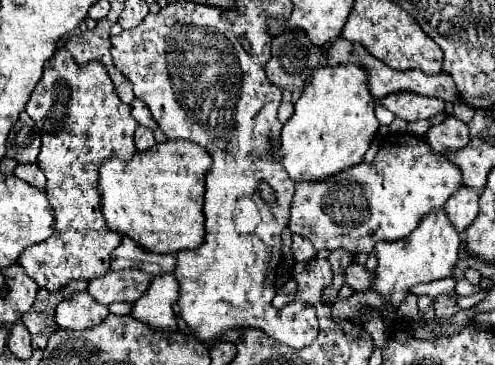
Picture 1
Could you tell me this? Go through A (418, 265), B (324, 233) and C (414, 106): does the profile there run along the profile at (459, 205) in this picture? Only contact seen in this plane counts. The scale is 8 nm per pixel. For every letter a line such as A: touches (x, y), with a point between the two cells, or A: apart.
A: touches (452, 223)
B: touches (450, 195)
C: apart

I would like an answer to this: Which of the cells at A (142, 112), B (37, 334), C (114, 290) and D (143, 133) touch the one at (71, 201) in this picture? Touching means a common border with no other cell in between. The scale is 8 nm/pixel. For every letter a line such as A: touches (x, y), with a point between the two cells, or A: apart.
A: touches (132, 115)
B: touches (64, 285)
C: touches (99, 276)
D: touches (133, 139)

